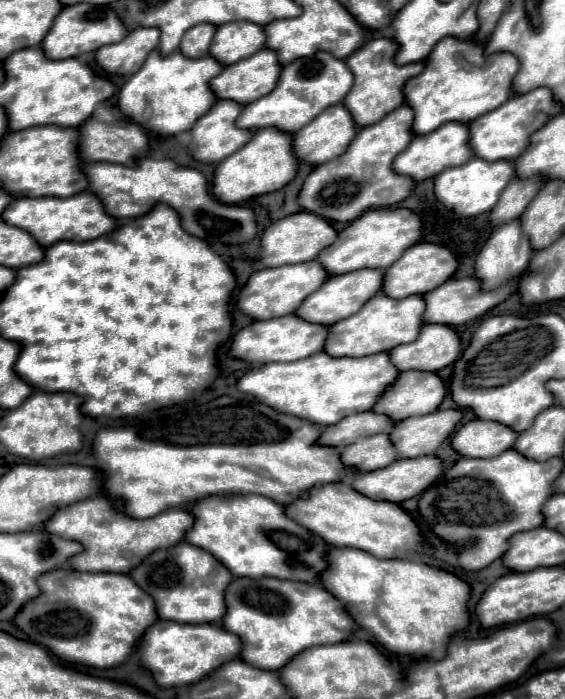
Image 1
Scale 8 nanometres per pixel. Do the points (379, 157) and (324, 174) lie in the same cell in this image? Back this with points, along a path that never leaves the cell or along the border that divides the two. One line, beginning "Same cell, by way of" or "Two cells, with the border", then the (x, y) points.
Same cell, by way of (368, 153)

